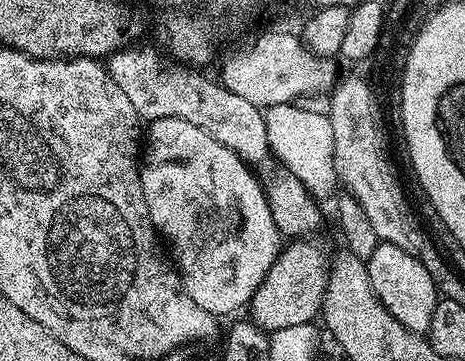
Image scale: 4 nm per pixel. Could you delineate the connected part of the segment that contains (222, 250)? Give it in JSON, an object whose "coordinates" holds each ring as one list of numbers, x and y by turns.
{"coordinates":[[164,117,151,122,148,128,150,132,147,135,145,132,144,154,140,159,144,201,155,232,165,242,167,239,174,250,172,259,188,297,192,297,200,309,208,309,208,313,216,317,230,315,241,307,243,310,264,281,268,269,272,269,284,243,272,221,258,176,227,145,222,145,189,121]]}

